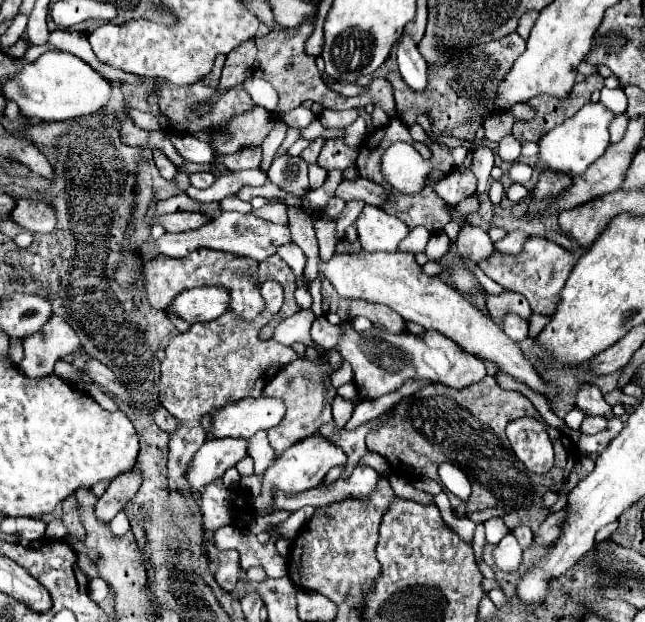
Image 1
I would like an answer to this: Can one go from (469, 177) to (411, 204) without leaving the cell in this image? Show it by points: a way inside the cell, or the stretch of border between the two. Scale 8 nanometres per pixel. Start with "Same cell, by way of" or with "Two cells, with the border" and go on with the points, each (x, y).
Two cells, with the border (444, 175), (438, 181), (438, 183), (434, 183), (433, 188), (434, 191), (439, 195), (439, 198), (442, 198), (447, 204)

